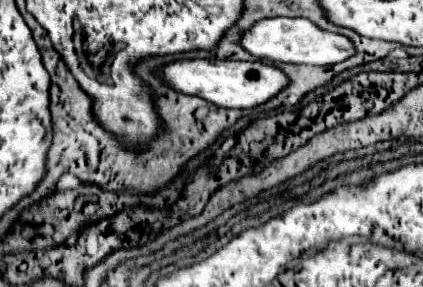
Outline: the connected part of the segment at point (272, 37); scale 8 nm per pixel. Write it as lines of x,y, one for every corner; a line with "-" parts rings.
270,18
256,22
242,36
240,42
256,58
268,58
274,62
290,62
290,64
328,66
328,64
344,62
356,54
356,46
348,36
322,30
308,18

